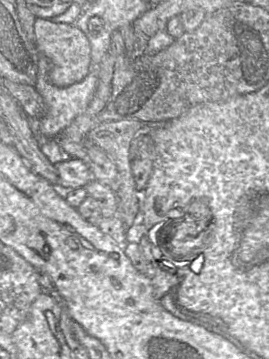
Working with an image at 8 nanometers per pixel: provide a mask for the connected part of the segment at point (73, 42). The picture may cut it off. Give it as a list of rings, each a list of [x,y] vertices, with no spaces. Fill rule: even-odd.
[[[36,18],[35,44],[40,55],[52,62],[50,81],[53,85],[65,88],[82,81],[90,71],[91,45],[86,35],[76,26],[54,23],[51,20]]]

